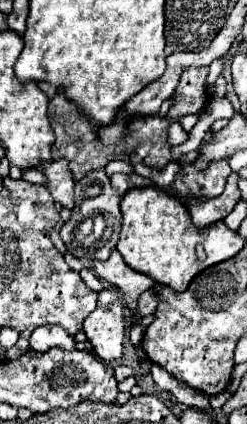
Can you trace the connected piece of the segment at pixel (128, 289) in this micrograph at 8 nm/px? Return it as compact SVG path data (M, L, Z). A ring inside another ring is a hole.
M117 250L111 252L109 260L103 260L103 262L93 260L93 270L97 272L97 276L101 280L105 280L105 282L109 282L109 284L113 284L115 288L121 290L123 300L127 302L127 308L131 312L137 306L137 296L143 294L145 290L149 290L149 286L155 284L149 276L129 268Z

